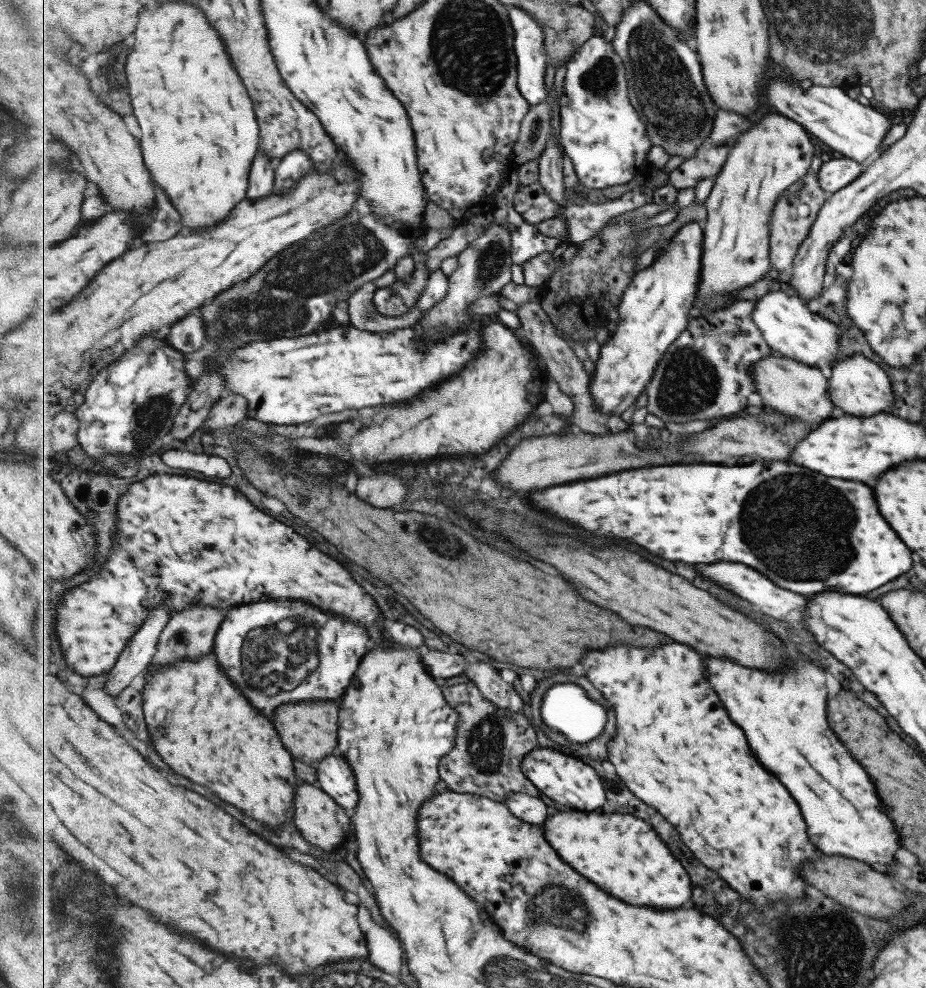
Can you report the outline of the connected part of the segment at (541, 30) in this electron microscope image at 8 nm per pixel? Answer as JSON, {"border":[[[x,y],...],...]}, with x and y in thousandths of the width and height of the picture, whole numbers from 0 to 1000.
{"border":[[[556,5],[551,7],[551,16],[558,46],[559,88],[575,107],[580,107],[591,99],[589,27],[573,15],[573,11]]]}

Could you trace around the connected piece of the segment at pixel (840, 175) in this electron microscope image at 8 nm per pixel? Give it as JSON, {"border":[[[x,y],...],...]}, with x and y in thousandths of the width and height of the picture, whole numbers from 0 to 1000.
{"border":[[[902,157],[893,164],[888,164],[882,172],[884,190],[893,196],[904,194],[928,180],[932,168],[933,166],[928,166],[923,162]]]}

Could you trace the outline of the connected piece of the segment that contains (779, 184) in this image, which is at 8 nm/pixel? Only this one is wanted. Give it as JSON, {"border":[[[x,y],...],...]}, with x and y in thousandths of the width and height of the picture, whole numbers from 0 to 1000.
{"border":[[[846,114],[826,115],[809,133],[800,135],[779,175],[771,180],[770,191],[761,204],[766,220],[759,226],[762,236],[758,266],[760,275],[757,276],[757,289],[753,296],[748,319],[761,321],[770,315],[789,311],[789,308],[794,307],[792,306],[794,295],[816,286],[830,275],[834,265],[832,226],[835,223],[835,213],[843,197],[849,196],[852,189],[865,182],[865,178],[875,172],[876,160],[878,160],[878,146],[871,138],[871,132],[867,132],[865,126]]]}

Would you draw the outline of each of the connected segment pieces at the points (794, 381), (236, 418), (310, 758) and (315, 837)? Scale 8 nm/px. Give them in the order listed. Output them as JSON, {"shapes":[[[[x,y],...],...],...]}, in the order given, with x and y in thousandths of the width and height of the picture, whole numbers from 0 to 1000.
{"shapes":[[[[836,356],[835,359],[813,367],[813,381],[817,389],[817,398],[823,402],[824,409],[848,420],[876,429],[880,429],[880,423],[882,423],[882,429],[884,429],[889,423],[895,421],[900,413],[893,399],[894,387],[891,387],[891,381],[887,381],[882,371],[876,371]]],[[[258,398],[244,399],[230,412],[216,437],[245,433],[249,429],[256,429],[262,423],[267,423],[267,415],[269,415],[269,405],[265,403],[265,400],[260,401]]],[[[316,710],[299,717],[295,729],[299,729],[299,740],[303,744],[307,754],[315,761],[321,769],[341,775],[353,764],[363,761],[366,753],[367,712],[364,710]]],[[[324,791],[321,795],[321,808],[319,808],[320,822],[317,832],[324,840],[324,844],[338,855],[347,857],[347,859],[355,862],[363,859],[365,856],[373,856],[376,852],[377,845],[379,844],[379,830],[380,824],[373,820],[351,799]]]]}

